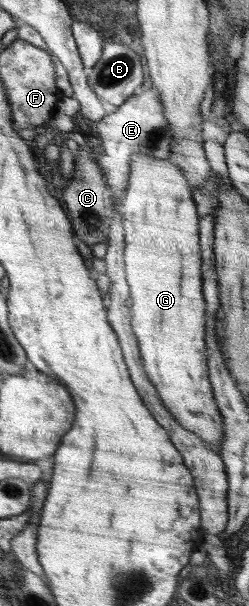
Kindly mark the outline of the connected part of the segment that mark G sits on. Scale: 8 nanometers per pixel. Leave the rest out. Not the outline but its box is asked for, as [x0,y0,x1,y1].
[120,152,223,450]

